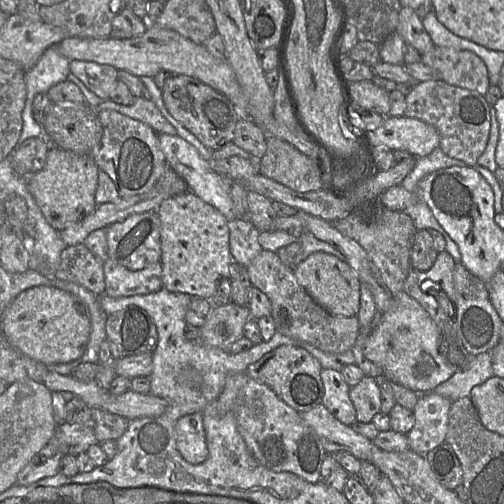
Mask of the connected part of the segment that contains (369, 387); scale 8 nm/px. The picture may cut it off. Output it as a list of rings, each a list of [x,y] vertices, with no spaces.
[[[364,376],[357,385],[350,388],[349,395],[358,422],[369,423],[375,414],[381,412],[381,392],[376,378]]]

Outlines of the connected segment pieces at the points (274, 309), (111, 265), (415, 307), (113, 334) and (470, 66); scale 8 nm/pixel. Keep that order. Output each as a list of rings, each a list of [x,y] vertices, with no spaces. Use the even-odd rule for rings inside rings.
[[[262,250],[246,269],[252,286],[265,293],[271,302],[271,315],[276,332],[307,342],[327,353],[340,354],[353,348],[361,327],[357,316],[330,315],[308,295],[305,289],[298,283],[293,269],[284,265],[276,252]]]
[[[107,258],[104,261],[103,269],[104,294],[113,298],[146,295],[163,288],[160,261],[142,270],[132,271],[115,260]]]
[[[404,291],[393,294],[393,305],[382,314],[379,324],[367,337],[363,354],[383,370],[383,375],[414,391],[418,398],[432,392],[459,370],[438,349],[441,336],[438,326],[428,312]]]
[[[134,305],[109,315],[105,328],[113,359],[152,353],[158,342],[157,329],[151,317]]]
[[[435,46],[421,54],[421,62],[437,70],[441,80],[485,96],[489,86],[487,66],[470,50]]]

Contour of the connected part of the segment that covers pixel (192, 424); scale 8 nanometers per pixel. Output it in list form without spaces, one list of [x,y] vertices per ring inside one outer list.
[[[196,412],[180,417],[175,424],[176,447],[184,460],[201,464],[208,456],[203,413]]]

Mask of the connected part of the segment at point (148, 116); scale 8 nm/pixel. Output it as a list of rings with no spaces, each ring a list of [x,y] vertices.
[[[144,97],[135,98],[134,103],[128,106],[105,99],[94,110],[96,112],[114,110],[122,115],[147,124],[158,134],[177,135],[176,129],[164,118],[156,105],[150,99]]]

